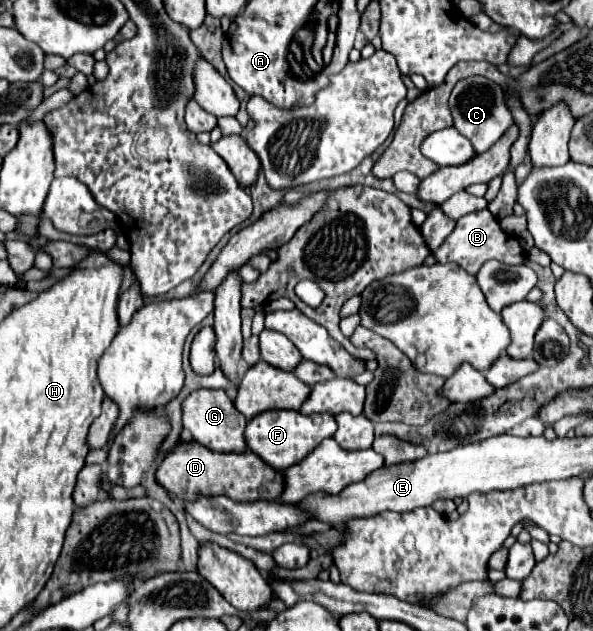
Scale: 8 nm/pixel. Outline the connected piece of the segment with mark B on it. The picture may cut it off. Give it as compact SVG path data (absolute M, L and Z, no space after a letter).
M481 209L481 211L473 211L465 217L461 217L457 221L457 227L455 231L445 239L445 243L433 251L433 255L437 257L439 263L457 263L459 267L463 267L469 275L475 275L479 271L479 265L483 265L483 261L487 259L497 259L501 263L511 263L511 265L519 265L523 263L523 257L525 257L525 251L521 249L517 237L513 235L507 235L497 219L489 213L489 209Z

